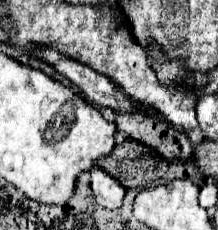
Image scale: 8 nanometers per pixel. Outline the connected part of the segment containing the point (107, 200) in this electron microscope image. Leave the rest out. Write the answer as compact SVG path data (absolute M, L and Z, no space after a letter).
M99 168L91 170L91 190L93 190L99 206L103 206L107 210L121 208L125 188L121 184L117 184L115 180L109 180L109 176L105 176L105 172L101 172Z

